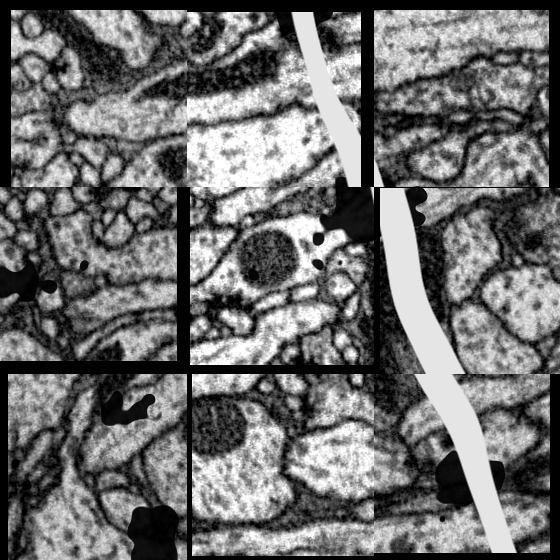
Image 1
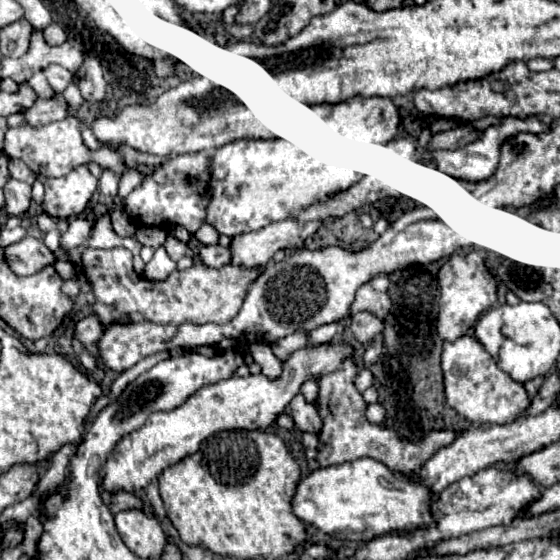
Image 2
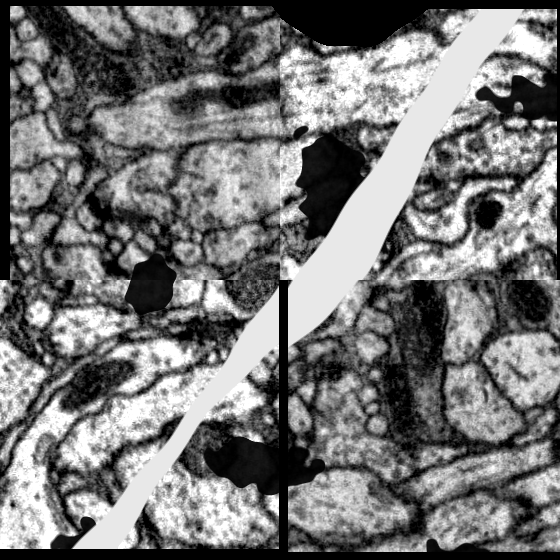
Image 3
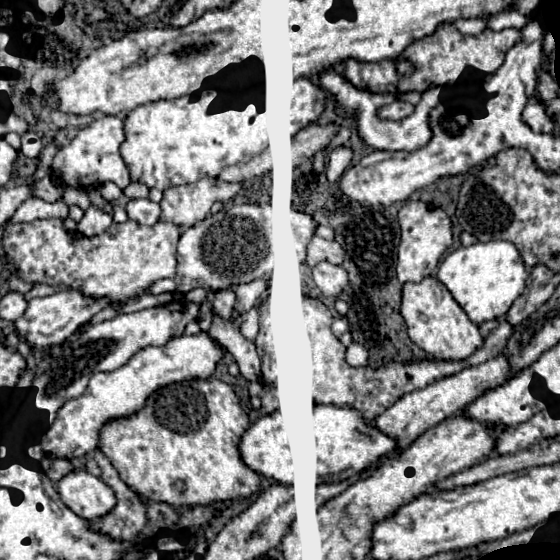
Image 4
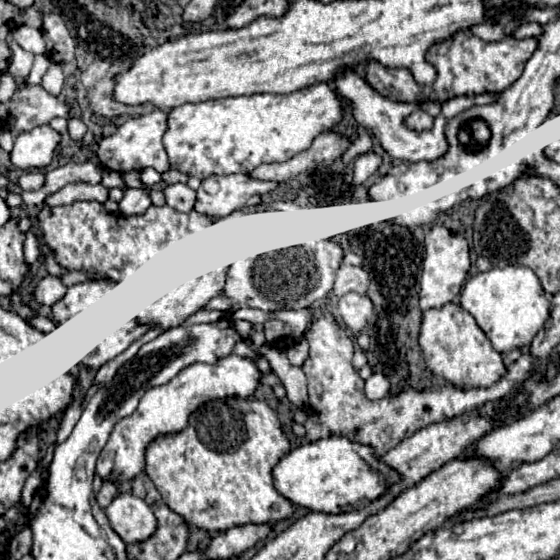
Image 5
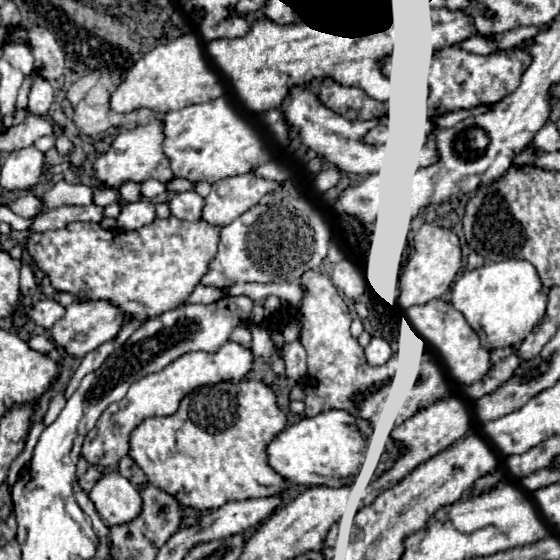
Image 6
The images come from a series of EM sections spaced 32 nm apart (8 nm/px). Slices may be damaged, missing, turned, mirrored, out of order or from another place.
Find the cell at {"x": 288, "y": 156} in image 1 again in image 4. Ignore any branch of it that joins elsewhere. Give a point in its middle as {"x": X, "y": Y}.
{"x": 172, "y": 143}

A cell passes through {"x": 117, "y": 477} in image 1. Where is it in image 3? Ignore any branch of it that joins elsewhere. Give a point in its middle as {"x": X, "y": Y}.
{"x": 70, "y": 482}

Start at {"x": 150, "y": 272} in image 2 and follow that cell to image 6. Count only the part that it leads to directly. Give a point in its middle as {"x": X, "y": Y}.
{"x": 136, "y": 216}

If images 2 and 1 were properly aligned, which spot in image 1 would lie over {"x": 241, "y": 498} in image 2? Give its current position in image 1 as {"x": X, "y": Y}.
{"x": 224, "y": 461}

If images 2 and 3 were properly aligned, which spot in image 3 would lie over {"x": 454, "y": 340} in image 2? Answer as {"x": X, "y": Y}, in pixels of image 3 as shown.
{"x": 459, "y": 366}

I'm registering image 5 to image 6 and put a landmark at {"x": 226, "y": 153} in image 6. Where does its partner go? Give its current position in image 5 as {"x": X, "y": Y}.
{"x": 216, "y": 152}

